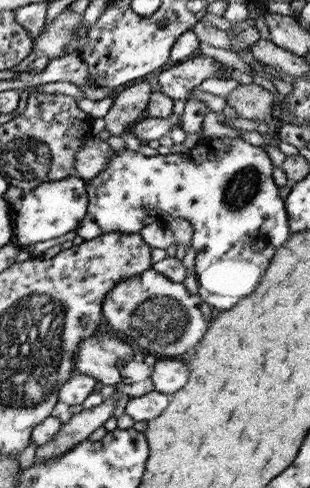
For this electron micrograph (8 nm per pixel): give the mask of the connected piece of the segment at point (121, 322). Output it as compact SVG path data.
M153 268L112 286L102 302L101 312L111 330L124 334L144 354L183 360L199 346L216 315L198 293L190 293L183 282L172 282Z

